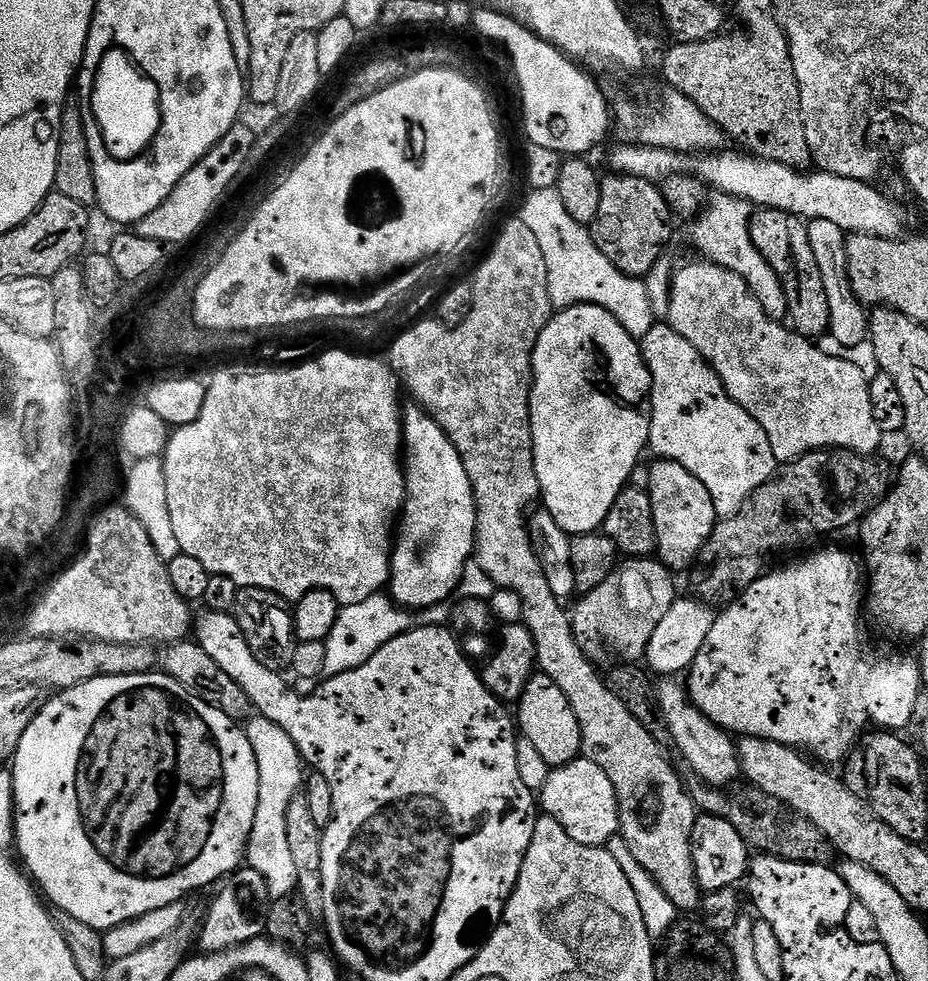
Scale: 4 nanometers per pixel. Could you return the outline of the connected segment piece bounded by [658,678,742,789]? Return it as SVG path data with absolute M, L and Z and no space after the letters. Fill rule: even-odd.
M664 678L658 684L662 714L666 714L666 722L672 735L671 743L676 744L677 750L684 755L685 762L700 775L697 777L703 783L713 788L727 789L732 786L728 784L742 776L737 741L724 729L710 722L706 714L702 714L702 710L692 704L687 687L678 681L676 678Z

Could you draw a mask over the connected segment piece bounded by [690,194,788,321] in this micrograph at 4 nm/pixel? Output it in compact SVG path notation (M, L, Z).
M713 195L705 203L700 215L691 221L692 244L700 251L697 253L703 259L710 260L713 264L742 277L758 298L758 302L762 302L766 314L770 314L770 318L783 321L788 316L784 281L772 269L770 262L762 258L758 246L754 246L748 229L752 224L753 211L753 205L746 200L739 200L737 196Z

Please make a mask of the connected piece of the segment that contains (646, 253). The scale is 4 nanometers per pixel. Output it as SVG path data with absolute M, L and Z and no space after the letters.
M608 174L601 179L602 206L598 218L591 224L592 241L622 270L622 274L637 278L647 277L654 265L661 263L663 244L672 236L674 217L662 198L659 187L651 180L625 178Z

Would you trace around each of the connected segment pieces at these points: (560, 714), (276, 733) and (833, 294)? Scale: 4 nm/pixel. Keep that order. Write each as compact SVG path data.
M543 674L533 675L518 702L518 708L520 708L518 728L523 739L534 742L538 754L546 758L549 769L561 768L581 759L584 742L578 714L574 714L574 706L570 706L570 698L562 694L562 686L558 686L554 678Z
M253 715L247 721L246 731L258 762L258 810L250 830L246 864L266 878L269 897L278 900L297 891L298 874L290 850L290 837L286 834L286 816L290 814L290 806L301 795L306 783L306 764L290 734L286 734L282 726L270 722L265 716Z
M825 220L807 221L810 234L810 247L814 250L813 258L818 262L818 270L822 270L822 286L826 286L826 298L830 302L830 326L828 332L844 348L856 348L860 343L867 341L870 336L870 312L865 304L856 297L848 273L848 236L834 222Z

